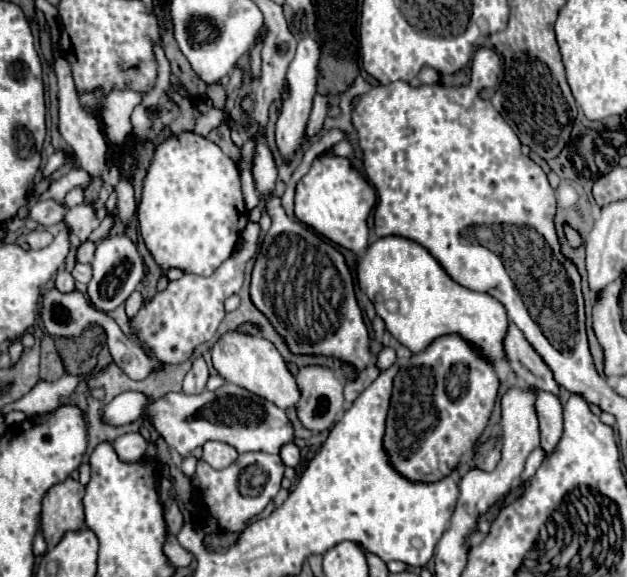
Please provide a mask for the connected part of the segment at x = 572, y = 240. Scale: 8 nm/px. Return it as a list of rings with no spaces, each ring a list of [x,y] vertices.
[[[563,224],[563,232],[565,232],[565,238],[567,238],[571,248],[579,248],[583,244],[583,234],[577,228],[573,228],[569,224]]]

